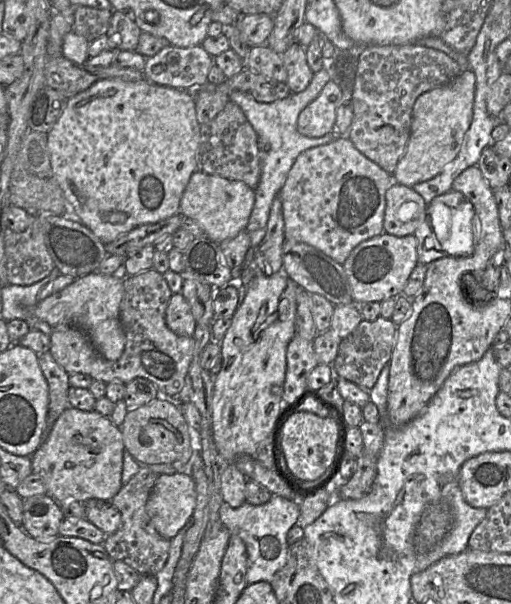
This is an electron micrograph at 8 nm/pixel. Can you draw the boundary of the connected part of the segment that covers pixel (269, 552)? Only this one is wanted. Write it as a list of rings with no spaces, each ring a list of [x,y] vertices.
[[[272,494],[270,500],[262,505],[245,502],[238,508],[232,508],[224,502],[219,509],[219,516],[229,533],[239,536],[246,546],[247,584],[258,581],[270,583],[274,574],[287,562],[287,533],[299,521],[300,500],[291,500]]]

